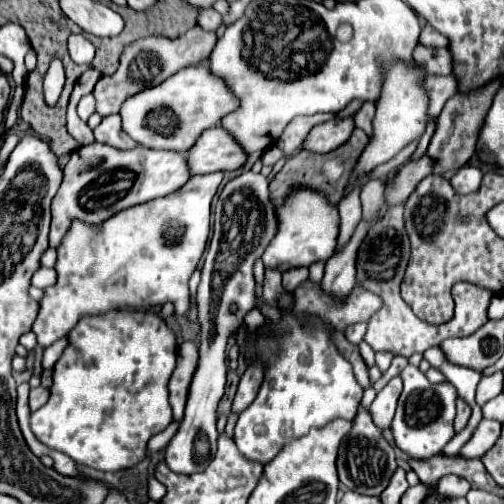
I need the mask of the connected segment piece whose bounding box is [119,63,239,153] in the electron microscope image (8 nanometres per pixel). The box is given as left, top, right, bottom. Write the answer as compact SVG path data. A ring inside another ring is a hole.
M203 63L199 69L183 69L161 85L127 97L119 115L123 131L141 147L187 153L191 143L195 143L195 137L199 137L203 129L217 125L223 115L235 109L235 105L239 105L239 101L231 97L231 91L223 81L219 81L219 77L211 77L211 73L207 73L207 63Z

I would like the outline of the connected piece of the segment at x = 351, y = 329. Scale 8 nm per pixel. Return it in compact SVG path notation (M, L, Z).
M351 323L351 325L347 325L347 327L345 327L343 335L347 337L347 341L349 341L349 343L357 345L357 343L361 343L361 341L363 341L365 329L367 329L367 325L365 325L365 323Z

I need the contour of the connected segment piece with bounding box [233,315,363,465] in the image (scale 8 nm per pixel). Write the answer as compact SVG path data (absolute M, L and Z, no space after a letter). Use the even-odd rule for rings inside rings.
M285 315L279 327L283 331L295 331L295 333L291 333L291 345L287 343L287 339L283 339L283 335L279 339L263 337L257 341L257 351L263 353L265 361L267 361L267 373L265 373L265 381L259 389L257 399L239 415L239 421L235 425L235 437L233 437L239 451L247 459L259 461L263 465L269 463L283 449L283 445L287 445L285 441L305 435L311 427L325 425L325 421L333 421L335 417L343 417L343 419L351 421L351 417L355 417L355 409L363 397L363 389L355 381L351 363L343 355L339 355L339 351L331 343L329 333L325 329L313 329L313 331L305 329L295 319L295 315Z

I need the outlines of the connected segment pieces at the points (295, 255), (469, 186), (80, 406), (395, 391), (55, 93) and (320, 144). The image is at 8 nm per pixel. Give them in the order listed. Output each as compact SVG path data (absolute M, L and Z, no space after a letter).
M299 193L291 205L279 207L279 237L263 253L265 269L289 271L295 267L309 267L317 261L327 261L335 253L335 237L339 233L339 215L333 205L315 193Z
M463 167L451 177L451 185L457 193L467 195L467 193L473 193L479 189L481 177L483 177L483 173L477 167Z
M113 309L103 315L83 317L83 321L71 329L69 347L55 363L47 405L31 413L31 429L41 443L67 453L77 465L87 465L99 471L133 467L145 457L147 441L173 421L167 383L175 369L175 361L175 335L167 323L151 311Z
M393 377L375 397L375 401L371 403L369 407L369 413L371 413L371 419L373 423L381 429L381 431L387 431L391 427L391 421L393 421L393 415L395 415L395 407L397 407L397 399L401 395L401 381L399 377Z
M53 59L47 75L45 75L45 83L43 83L43 95L45 95L45 103L57 103L61 91L63 91L63 85L65 85L65 71L63 71L63 65L61 61Z
M351 117L319 123L305 137L305 141L301 143L301 149L311 151L311 153L329 153L331 149L347 141L347 137L351 135L351 129L355 129L355 125L351 125Z

